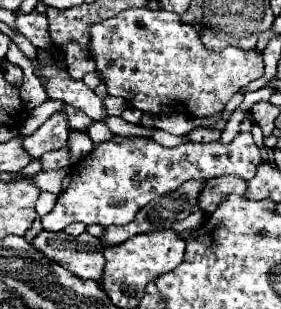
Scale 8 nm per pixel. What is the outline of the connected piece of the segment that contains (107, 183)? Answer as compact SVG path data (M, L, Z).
M238 133L228 145L214 143L184 143L174 149L164 149L152 139L142 137L112 137L100 143L72 169L70 185L58 195L56 207L42 217L46 231L62 231L74 221L86 225L126 225L152 199L176 191L188 179L212 179L224 173L240 175L250 181L256 167L262 163L260 149L254 145L252 133Z

